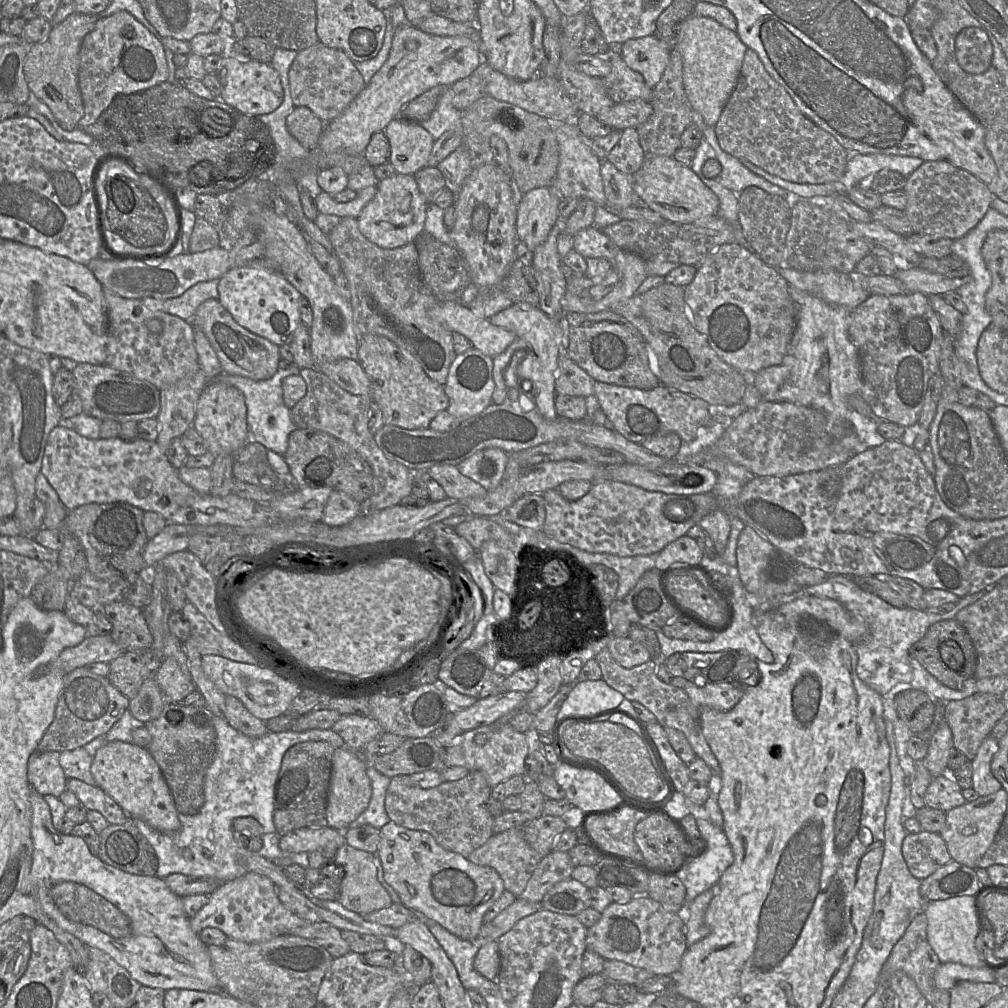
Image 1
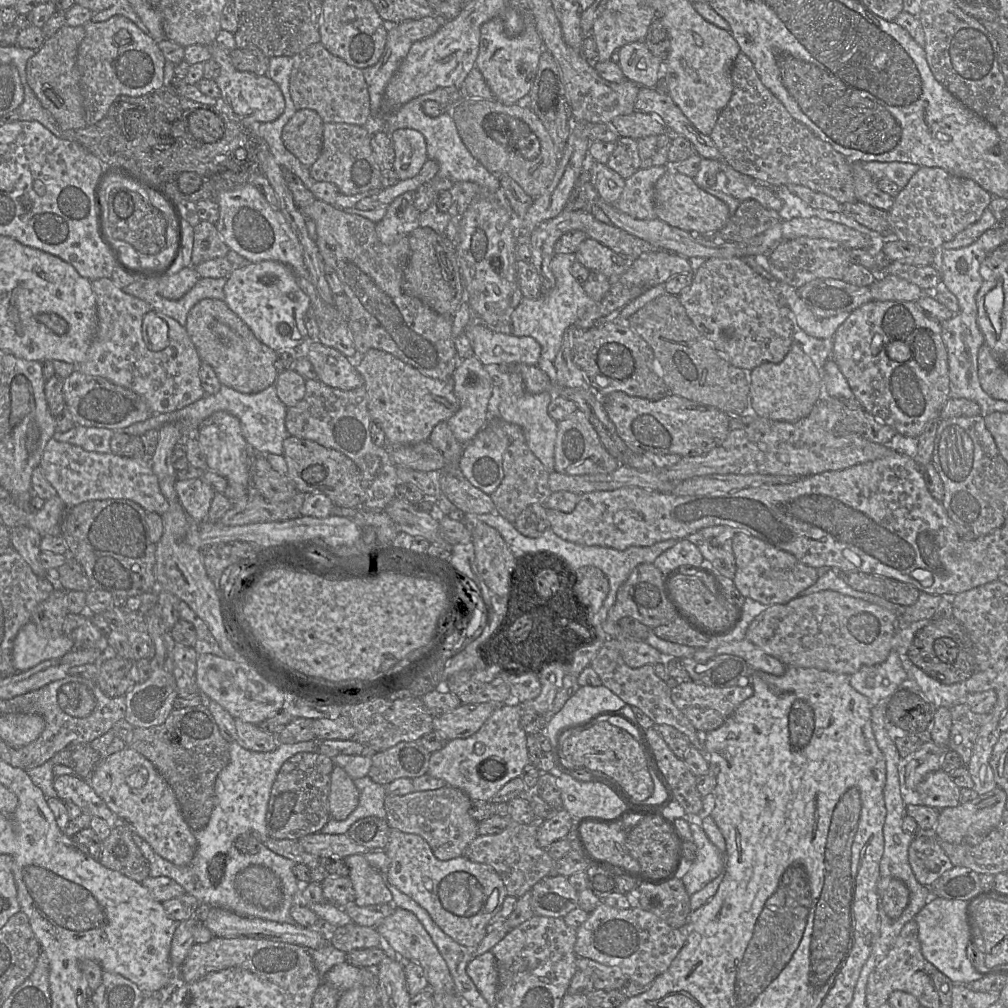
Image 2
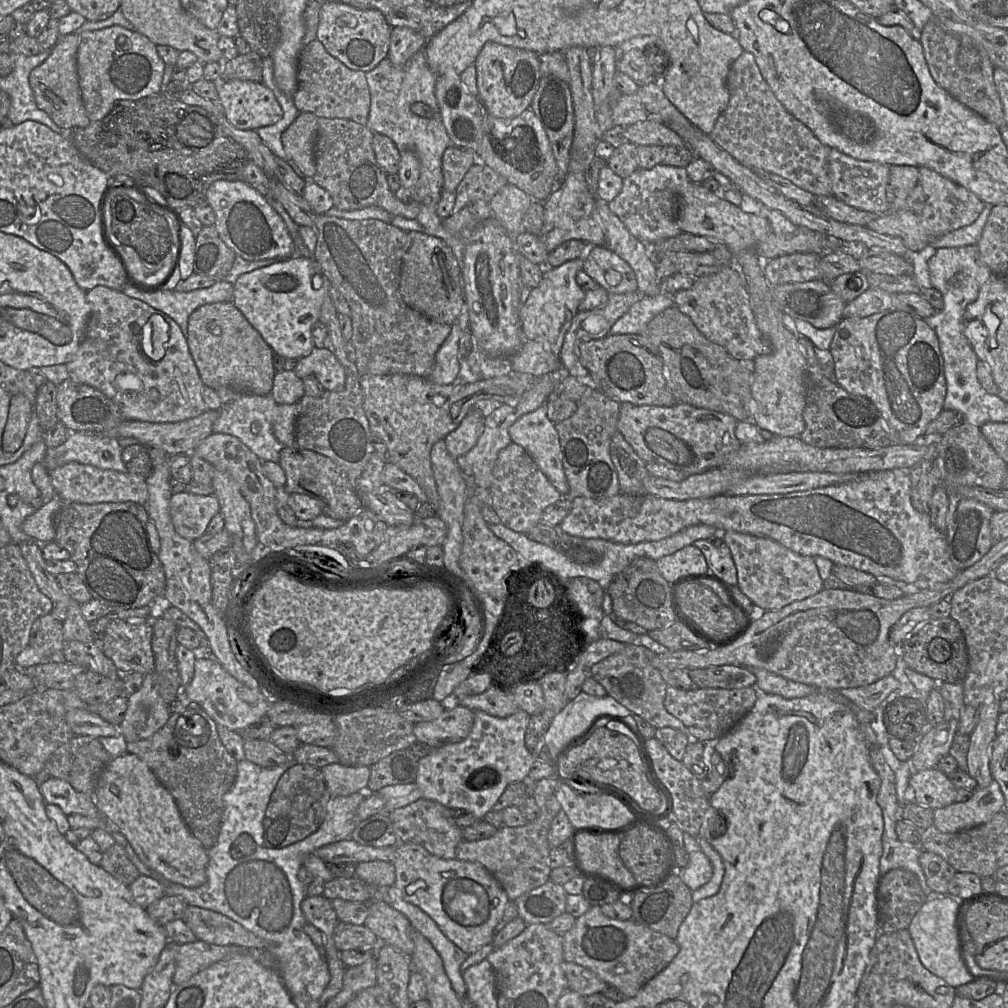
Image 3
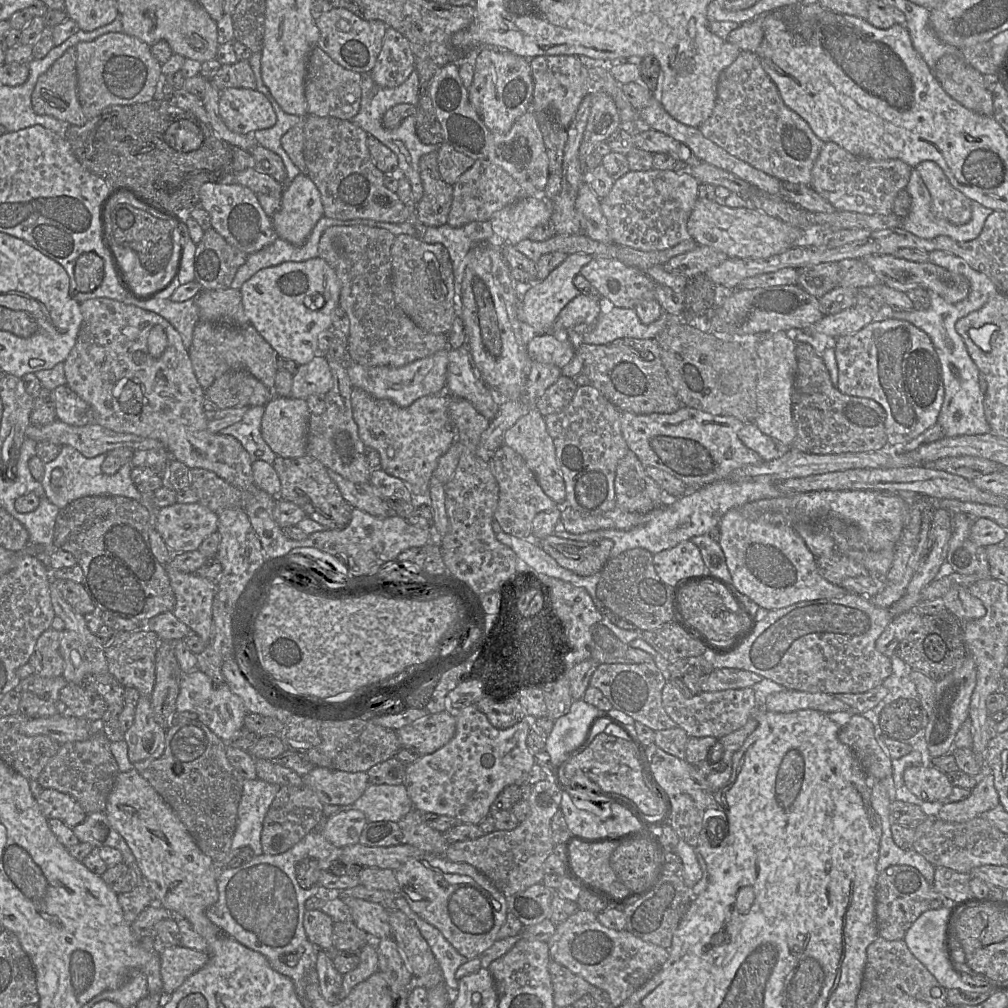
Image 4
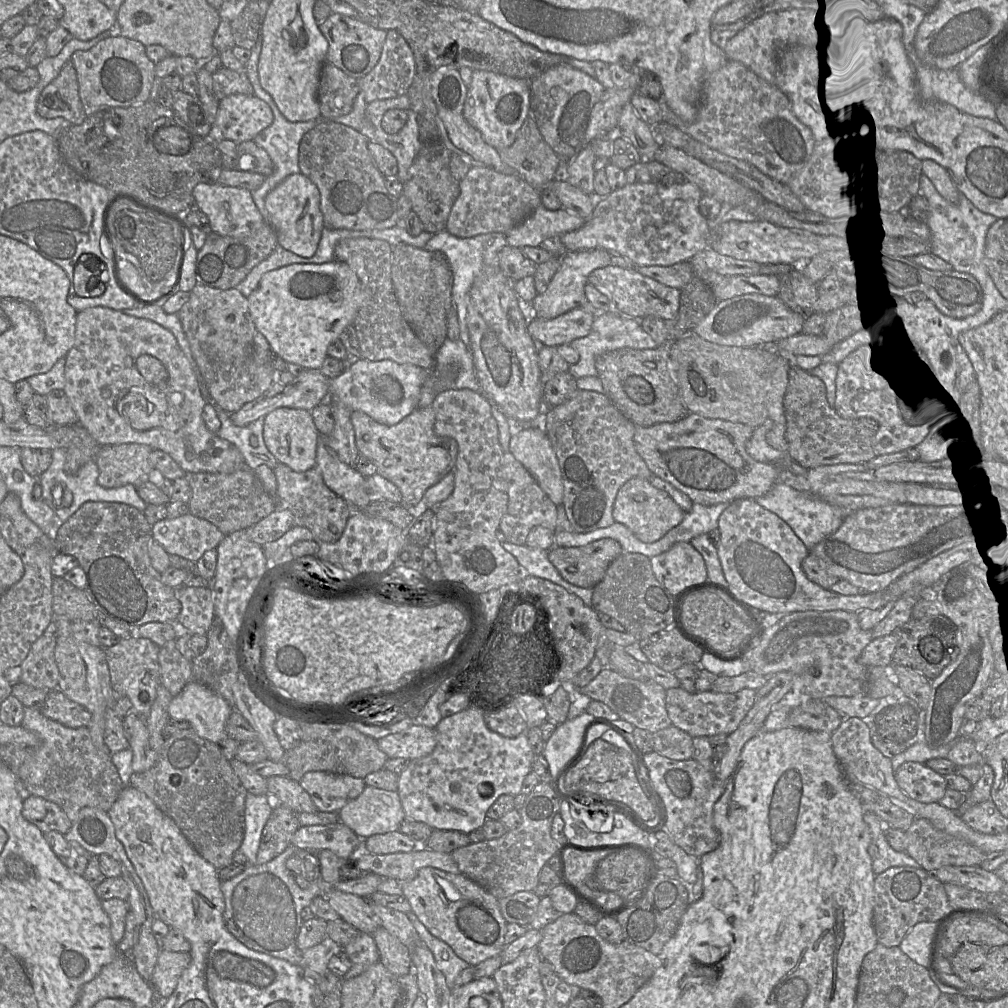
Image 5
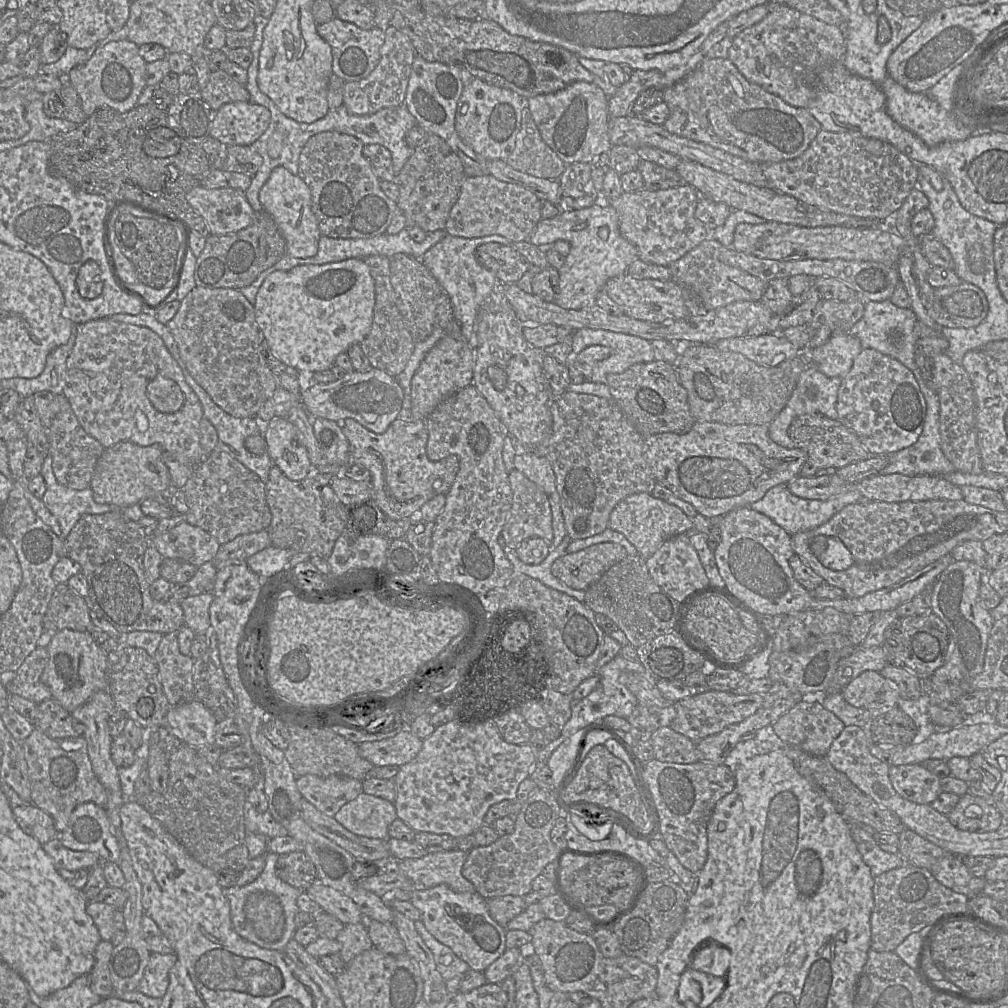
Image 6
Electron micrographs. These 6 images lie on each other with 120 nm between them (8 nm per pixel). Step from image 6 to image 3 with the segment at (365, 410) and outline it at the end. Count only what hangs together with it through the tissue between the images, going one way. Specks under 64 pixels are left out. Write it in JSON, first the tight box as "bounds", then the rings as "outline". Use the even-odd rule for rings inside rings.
{"bounds":[427,319,461,385],"outline":[[[458,319],[451,325],[449,336],[436,353],[433,370],[427,377],[430,381],[440,385],[449,385],[457,378],[460,369],[458,345],[461,332]]]}

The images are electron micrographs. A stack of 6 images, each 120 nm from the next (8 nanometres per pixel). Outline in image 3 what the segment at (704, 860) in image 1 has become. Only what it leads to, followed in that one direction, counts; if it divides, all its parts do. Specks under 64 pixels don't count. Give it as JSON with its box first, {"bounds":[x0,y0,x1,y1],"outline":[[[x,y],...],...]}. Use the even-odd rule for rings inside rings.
{"bounds":[675,832,713,891],"outline":[[[683,832],[683,841],[684,848],[688,853],[688,863],[685,868],[675,872],[684,884],[694,891],[710,880],[713,867],[694,836]]]}

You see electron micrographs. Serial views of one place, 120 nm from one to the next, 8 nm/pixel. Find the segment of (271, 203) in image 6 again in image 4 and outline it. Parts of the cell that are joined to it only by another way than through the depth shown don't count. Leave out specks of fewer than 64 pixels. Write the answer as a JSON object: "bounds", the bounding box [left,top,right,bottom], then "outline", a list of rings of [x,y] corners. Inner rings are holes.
{"bounds":[271,174,324,245],"outline":[[[299,174],[284,188],[281,205],[271,218],[278,238],[303,245],[324,216],[321,194],[307,174]]]}

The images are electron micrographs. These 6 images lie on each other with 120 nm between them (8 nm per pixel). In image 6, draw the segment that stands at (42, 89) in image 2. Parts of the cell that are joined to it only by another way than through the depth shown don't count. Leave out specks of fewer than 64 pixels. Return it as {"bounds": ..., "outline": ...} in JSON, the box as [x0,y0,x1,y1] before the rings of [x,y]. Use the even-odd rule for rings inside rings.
{"bounds":[42,80,87,125],"outline":[[[66,80],[59,90],[43,93],[42,102],[43,110],[50,118],[65,119],[78,125],[87,118],[77,91]]]}

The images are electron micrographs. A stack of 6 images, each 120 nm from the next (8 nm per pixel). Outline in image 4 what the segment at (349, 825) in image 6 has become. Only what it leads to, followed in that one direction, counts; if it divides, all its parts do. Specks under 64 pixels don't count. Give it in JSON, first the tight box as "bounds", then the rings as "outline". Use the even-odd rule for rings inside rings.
{"bounds":[352,784,414,822],"outline":[[[369,784],[362,796],[352,804],[352,809],[362,811],[368,822],[399,822],[414,809],[404,784]]]}

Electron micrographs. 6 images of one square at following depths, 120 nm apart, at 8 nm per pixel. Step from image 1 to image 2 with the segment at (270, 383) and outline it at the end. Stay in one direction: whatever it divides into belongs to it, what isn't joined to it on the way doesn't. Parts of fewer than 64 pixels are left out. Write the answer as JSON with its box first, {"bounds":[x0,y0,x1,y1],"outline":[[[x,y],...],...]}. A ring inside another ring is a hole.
{"bounds":[114,385,290,454],"outline":[[[270,385],[268,388],[264,389],[261,392],[254,393],[254,394],[245,394],[238,392],[232,388],[221,386],[219,391],[212,395],[204,395],[199,400],[193,402],[192,404],[173,412],[163,413],[163,414],[152,414],[150,418],[143,422],[138,422],[132,424],[128,427],[125,427],[120,430],[116,430],[114,432],[124,432],[131,436],[138,436],[141,437],[150,429],[157,429],[159,430],[164,424],[166,423],[174,423],[174,422],[183,422],[184,423],[184,434],[190,434],[191,432],[197,430],[198,426],[201,422],[211,416],[213,413],[218,411],[225,411],[229,414],[235,416],[239,419],[241,424],[241,429],[243,436],[248,443],[248,445],[258,453],[261,454],[283,454],[283,442],[286,438],[290,435],[285,426],[285,417],[287,412],[287,407],[281,402],[278,398],[276,393],[275,385]]]}

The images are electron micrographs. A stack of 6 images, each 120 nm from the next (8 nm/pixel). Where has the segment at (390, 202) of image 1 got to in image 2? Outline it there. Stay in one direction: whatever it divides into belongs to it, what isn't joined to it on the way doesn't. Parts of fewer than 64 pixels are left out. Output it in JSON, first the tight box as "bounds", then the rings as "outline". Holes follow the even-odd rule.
{"bounds":[376,192,420,245],"outline":[[[414,192],[397,197],[387,207],[384,218],[376,223],[376,233],[381,243],[392,245],[420,227],[420,212],[414,206]]]}

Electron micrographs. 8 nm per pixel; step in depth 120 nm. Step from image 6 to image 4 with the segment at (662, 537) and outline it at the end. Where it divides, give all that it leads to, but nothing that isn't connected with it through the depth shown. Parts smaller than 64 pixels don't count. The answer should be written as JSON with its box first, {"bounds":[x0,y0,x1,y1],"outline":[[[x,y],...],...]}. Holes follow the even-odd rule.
{"bounds":[614,450,668,514],"outline":[[[631,450],[619,461],[614,484],[616,507],[622,511],[645,514],[668,503],[668,496],[647,474],[646,467]]]}

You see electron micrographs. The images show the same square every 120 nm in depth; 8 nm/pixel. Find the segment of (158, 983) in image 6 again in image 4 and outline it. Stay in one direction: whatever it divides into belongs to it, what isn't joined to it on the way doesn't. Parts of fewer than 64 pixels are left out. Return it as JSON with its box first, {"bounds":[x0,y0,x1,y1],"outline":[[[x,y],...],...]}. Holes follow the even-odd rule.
{"bounds":[160,946,209,999],"outline":[[[182,946],[162,947],[160,975],[165,999],[172,995],[189,976],[203,968],[209,961],[209,955]]]}

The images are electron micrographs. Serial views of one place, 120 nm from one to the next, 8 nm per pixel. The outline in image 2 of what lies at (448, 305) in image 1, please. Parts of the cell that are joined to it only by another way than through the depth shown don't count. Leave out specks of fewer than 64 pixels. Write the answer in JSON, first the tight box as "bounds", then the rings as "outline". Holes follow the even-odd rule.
{"bounds":[464,319,541,366],"outline":[[[474,319],[466,327],[464,334],[468,337],[473,348],[474,355],[486,365],[509,365],[509,364],[526,364],[537,366],[541,355],[540,344],[530,336],[515,336],[511,333],[497,332],[484,325],[478,319]]]}

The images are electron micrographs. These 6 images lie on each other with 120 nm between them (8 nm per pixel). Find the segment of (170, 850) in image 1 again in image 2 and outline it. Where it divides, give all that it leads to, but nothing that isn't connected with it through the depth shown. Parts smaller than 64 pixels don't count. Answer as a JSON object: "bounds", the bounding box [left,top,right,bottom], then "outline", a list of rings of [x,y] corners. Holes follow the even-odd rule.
{"bounds":[132,740,322,891],"outline":[[[236,740],[229,742],[229,763],[219,773],[215,781],[214,807],[211,812],[208,824],[201,831],[192,831],[197,840],[197,849],[189,865],[179,867],[172,864],[168,860],[155,853],[149,843],[139,836],[136,831],[132,831],[132,838],[134,842],[140,848],[143,855],[149,862],[149,877],[169,877],[181,885],[184,890],[193,891],[193,889],[197,889],[195,881],[203,880],[203,883],[205,883],[205,881],[210,879],[212,880],[218,878],[218,871],[215,871],[215,868],[219,867],[221,863],[224,862],[224,859],[228,859],[228,855],[224,855],[224,853],[227,853],[227,848],[237,848],[237,840],[240,842],[242,838],[253,836],[263,844],[268,835],[266,827],[268,802],[270,799],[272,786],[276,780],[281,766],[286,760],[297,753],[318,751],[319,741],[322,740],[310,740],[294,744],[280,744],[275,750],[271,752],[255,752],[245,749]]]}

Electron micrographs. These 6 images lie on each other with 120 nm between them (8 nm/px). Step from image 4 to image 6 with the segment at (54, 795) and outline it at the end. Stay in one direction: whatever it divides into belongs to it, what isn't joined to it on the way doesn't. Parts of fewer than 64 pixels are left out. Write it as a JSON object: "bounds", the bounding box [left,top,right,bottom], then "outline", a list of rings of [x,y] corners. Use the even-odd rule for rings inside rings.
{"bounds":[12,803,59,845],"outline":[[[33,803],[17,806],[12,812],[20,828],[41,845],[59,835],[52,817]]]}

